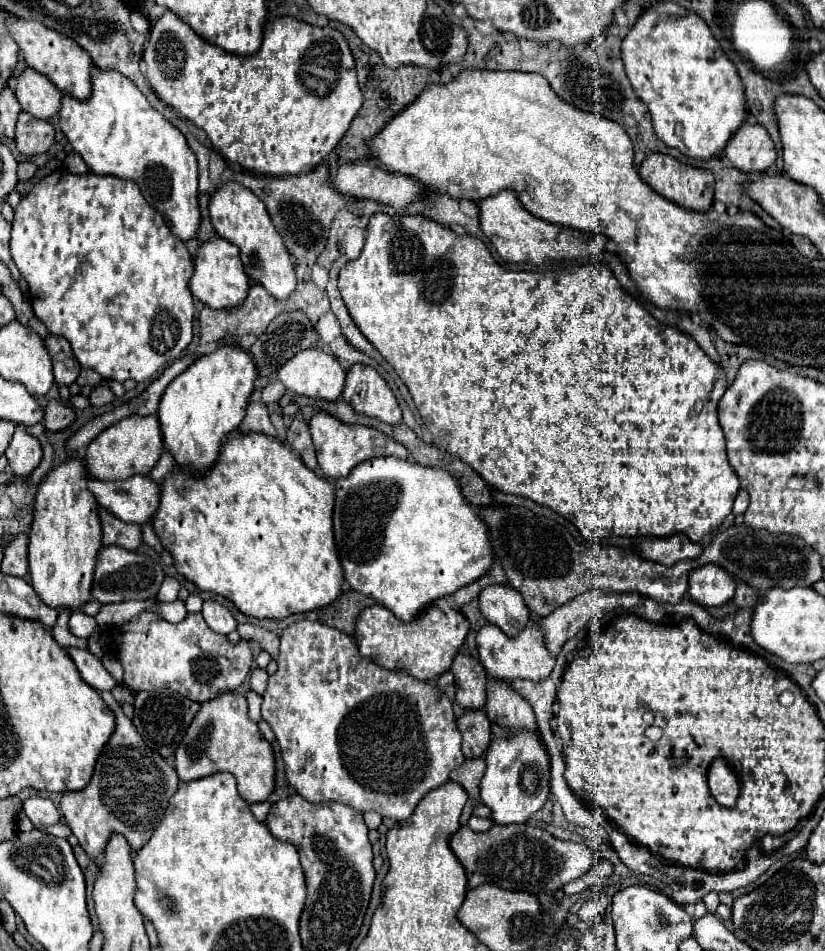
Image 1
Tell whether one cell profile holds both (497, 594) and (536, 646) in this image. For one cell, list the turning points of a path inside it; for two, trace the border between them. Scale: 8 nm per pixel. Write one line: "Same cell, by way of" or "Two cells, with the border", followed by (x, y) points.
Two cells, with the border (487, 623), (498, 626), (510, 637), (515, 637), (527, 625), (531, 614)

